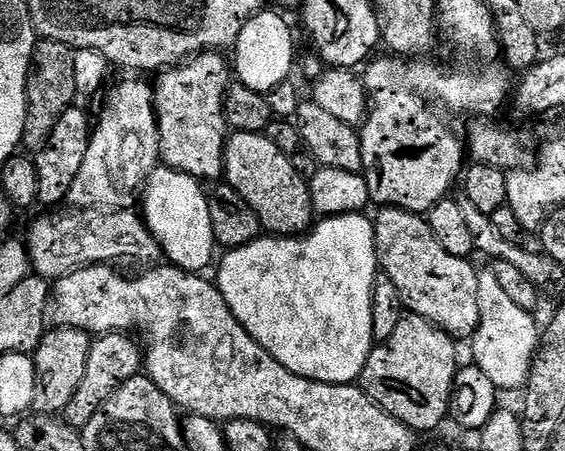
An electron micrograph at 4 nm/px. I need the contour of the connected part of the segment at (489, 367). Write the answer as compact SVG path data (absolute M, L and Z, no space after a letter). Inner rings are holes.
M491 268L479 270L477 308L479 309L479 326L475 329L469 342L472 352L475 353L474 365L479 366L481 372L485 372L485 376L489 376L489 380L493 380L496 391L515 389L518 391L520 388L526 387L527 378L531 374L532 365L536 361L537 351L541 346L541 326L535 323L536 315L530 310L517 308L517 304L513 304L513 300L509 300L508 294L497 281L494 269Z

